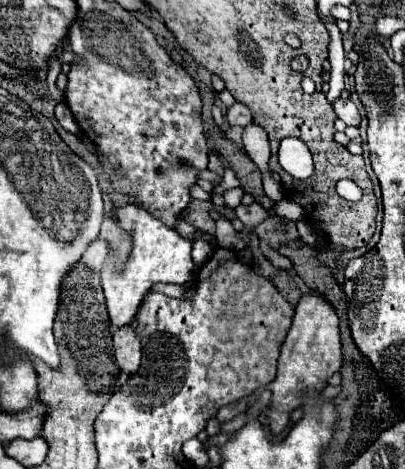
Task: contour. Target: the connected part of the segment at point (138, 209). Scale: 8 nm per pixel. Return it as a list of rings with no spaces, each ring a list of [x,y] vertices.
[[[125,204],[117,208],[117,220],[121,228],[129,230],[133,236],[133,252],[123,268],[121,274],[115,274],[112,269],[112,256],[108,254],[101,272],[101,285],[105,290],[105,300],[107,300],[107,310],[113,326],[125,326],[133,320],[137,314],[137,308],[147,294],[147,290],[157,284],[157,282],[175,282],[175,284],[185,284],[193,280],[195,276],[195,264],[191,260],[191,248],[197,236],[201,236],[207,244],[215,244],[215,236],[207,232],[195,232],[193,238],[185,238],[177,232],[177,228],[165,226],[161,220],[157,220],[149,210],[145,210],[139,204]]]

